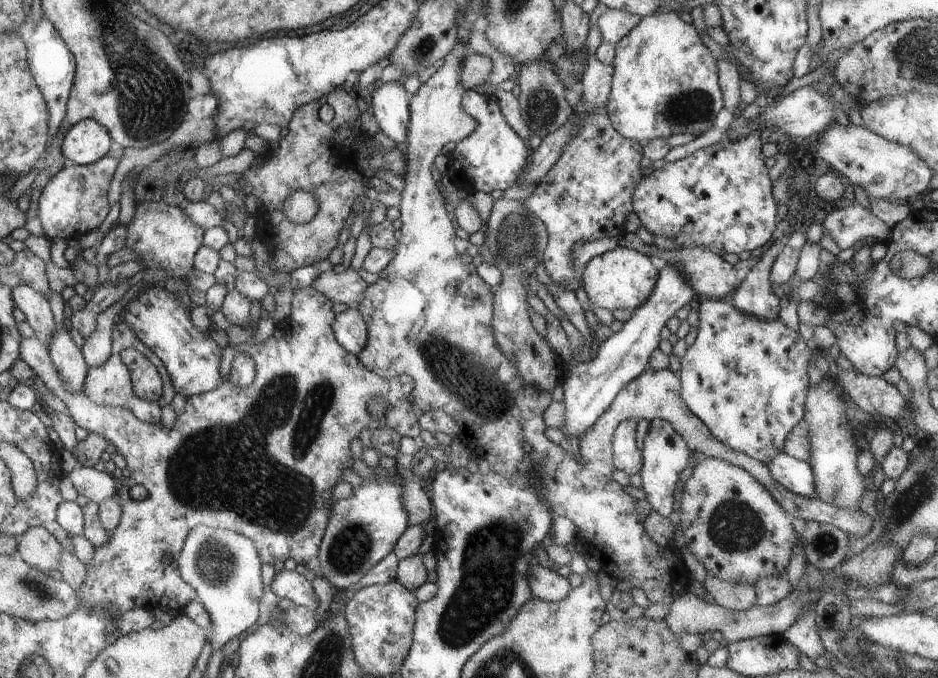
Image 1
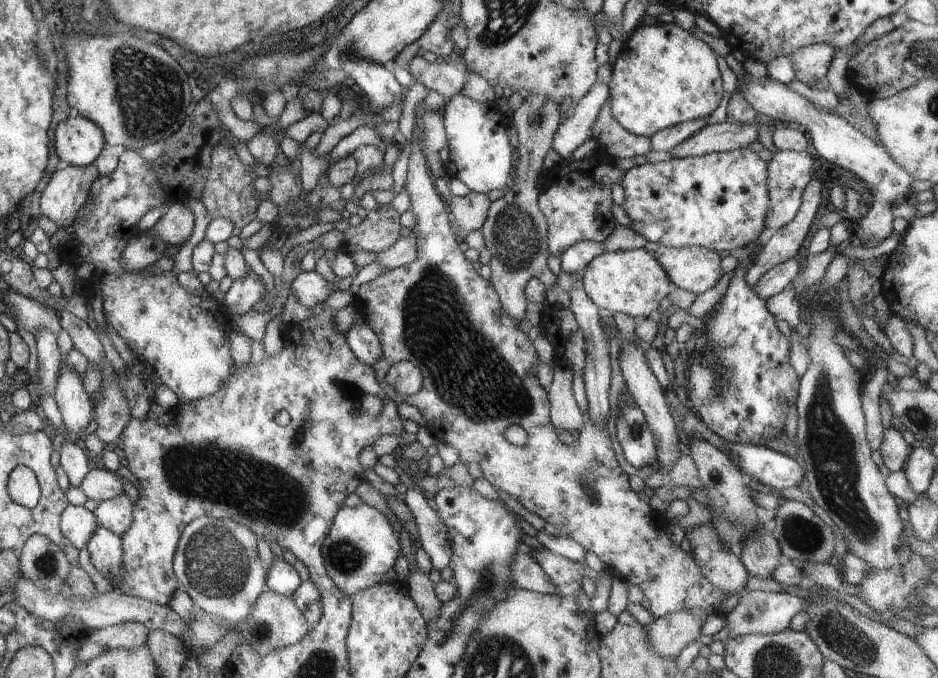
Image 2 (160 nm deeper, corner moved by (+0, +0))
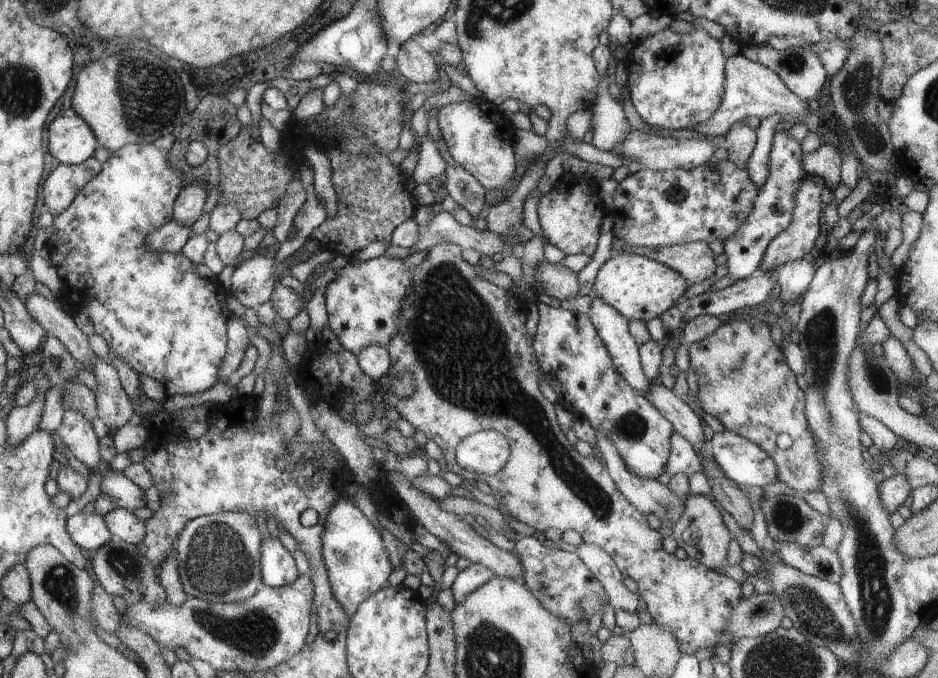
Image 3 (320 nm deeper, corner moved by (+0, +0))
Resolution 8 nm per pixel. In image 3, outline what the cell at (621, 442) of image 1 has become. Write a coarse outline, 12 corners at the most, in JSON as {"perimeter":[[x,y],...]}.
{"perimeter":[[540,302],[540,373],[626,468],[664,474],[672,424],[586,314]]}

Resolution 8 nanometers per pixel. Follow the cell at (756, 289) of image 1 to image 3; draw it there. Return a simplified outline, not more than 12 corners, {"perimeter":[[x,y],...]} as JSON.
{"perimeter":[[808,175],[758,271],[804,259],[820,236],[824,179]]}

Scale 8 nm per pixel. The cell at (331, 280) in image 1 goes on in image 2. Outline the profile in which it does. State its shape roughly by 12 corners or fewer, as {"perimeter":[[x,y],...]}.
{"perimeter":[[302,272],[290,292],[307,309],[337,292],[316,272]]}

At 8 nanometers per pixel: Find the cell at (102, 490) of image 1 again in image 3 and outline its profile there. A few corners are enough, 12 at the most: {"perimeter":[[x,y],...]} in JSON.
{"perimeter":[[104,470],[100,492],[119,508],[146,507],[146,498],[123,472]]}

